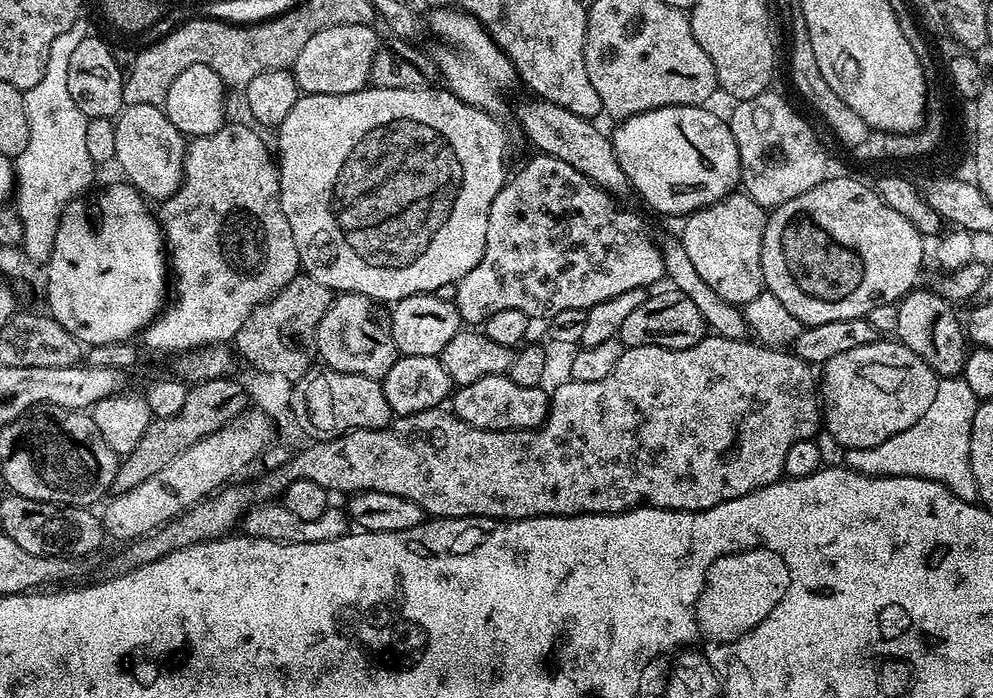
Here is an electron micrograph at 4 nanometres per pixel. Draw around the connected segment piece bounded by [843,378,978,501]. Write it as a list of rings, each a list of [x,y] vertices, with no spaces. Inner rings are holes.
[[[940,378],[936,382],[934,402],[910,430],[878,442],[869,448],[849,448],[844,454],[843,467],[867,476],[913,476],[926,478],[946,486],[963,500],[975,501],[976,483],[970,466],[970,430],[977,406],[976,395],[963,378]]]

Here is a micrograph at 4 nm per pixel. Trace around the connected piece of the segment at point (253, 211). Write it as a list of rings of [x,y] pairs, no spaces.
[[[226,122],[221,128],[214,130],[214,134],[195,137],[187,145],[184,153],[184,180],[180,183],[179,190],[169,200],[163,201],[159,205],[160,231],[164,233],[164,242],[170,253],[170,276],[174,281],[174,291],[159,317],[153,320],[142,333],[145,346],[152,352],[183,354],[192,352],[196,348],[206,348],[210,344],[227,345],[229,342],[235,341],[238,330],[242,330],[242,322],[246,322],[246,318],[250,318],[250,310],[254,310],[259,304],[266,303],[272,296],[277,296],[301,271],[298,246],[294,246],[294,234],[290,231],[290,222],[286,222],[286,214],[282,211],[280,170],[274,159],[273,149],[271,152],[267,142],[255,132],[257,129],[252,128],[247,128],[244,124]]]

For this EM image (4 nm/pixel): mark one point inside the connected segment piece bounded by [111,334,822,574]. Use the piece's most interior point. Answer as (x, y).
(687, 429)

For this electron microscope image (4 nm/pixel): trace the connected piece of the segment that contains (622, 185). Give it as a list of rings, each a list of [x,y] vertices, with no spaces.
[[[528,98],[516,108],[516,116],[520,119],[520,128],[530,143],[536,144],[537,153],[562,158],[569,166],[574,166],[578,174],[586,174],[592,184],[597,184],[611,196],[623,198],[629,195],[630,185],[622,166],[618,166],[618,158],[614,154],[614,146],[609,133],[599,132],[593,121],[582,118],[578,114],[570,114],[570,110],[562,110],[549,100]]]

